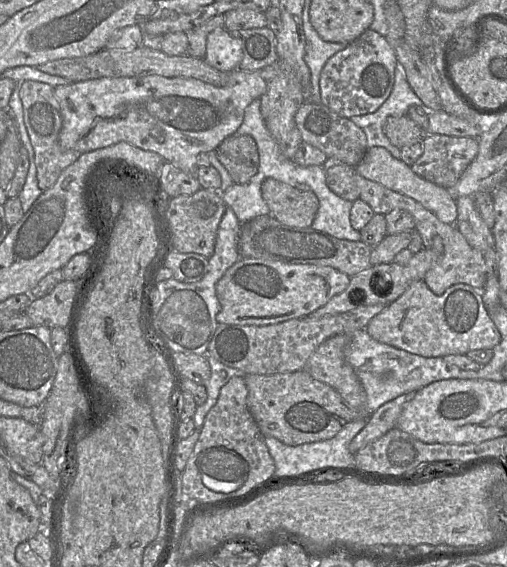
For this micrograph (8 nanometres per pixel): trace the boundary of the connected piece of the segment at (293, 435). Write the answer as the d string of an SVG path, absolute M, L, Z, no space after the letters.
M305 369L295 371L295 372L287 372L287 373L279 373L279 374L269 374L269 375L259 375L259 374L246 374L245 375L245 383L248 388L248 396L247 396L247 407L254 418L259 430L263 434L264 437L274 437L281 441L282 443L289 446L298 446L306 443L325 441L336 436L339 431L344 427L345 424L355 421L359 419L359 413L351 409L342 399L340 394L333 389L331 386L320 382L314 379Z

